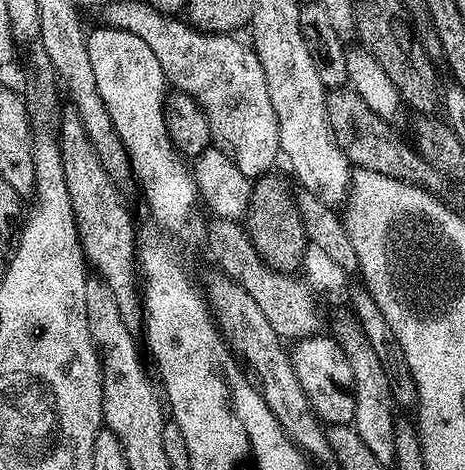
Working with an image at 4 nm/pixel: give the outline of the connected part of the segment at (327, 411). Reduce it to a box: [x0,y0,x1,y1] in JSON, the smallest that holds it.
[294,333,354,426]

